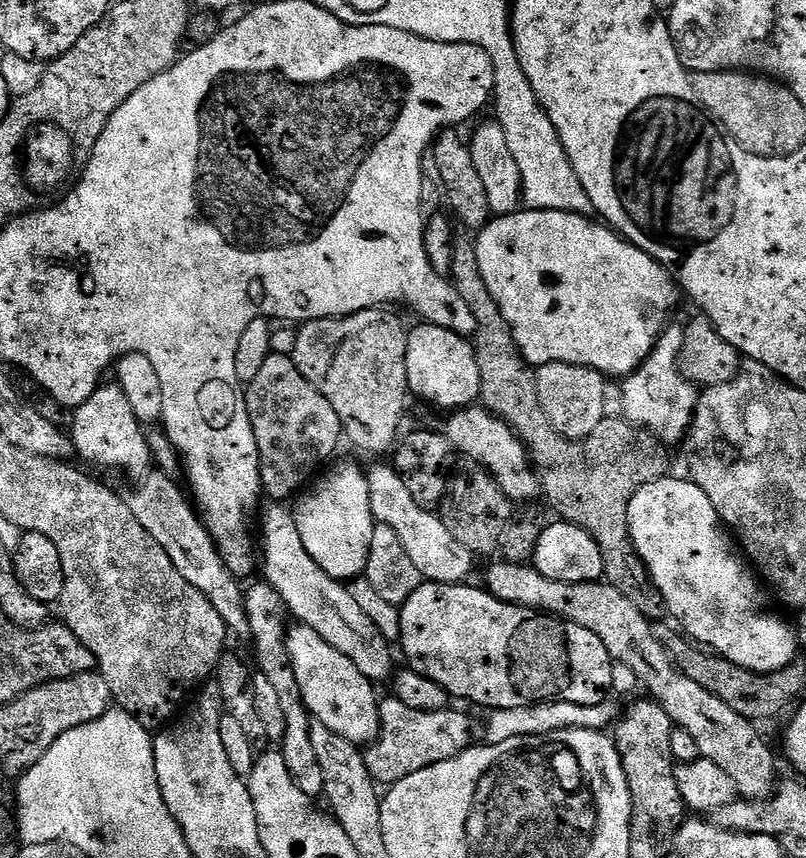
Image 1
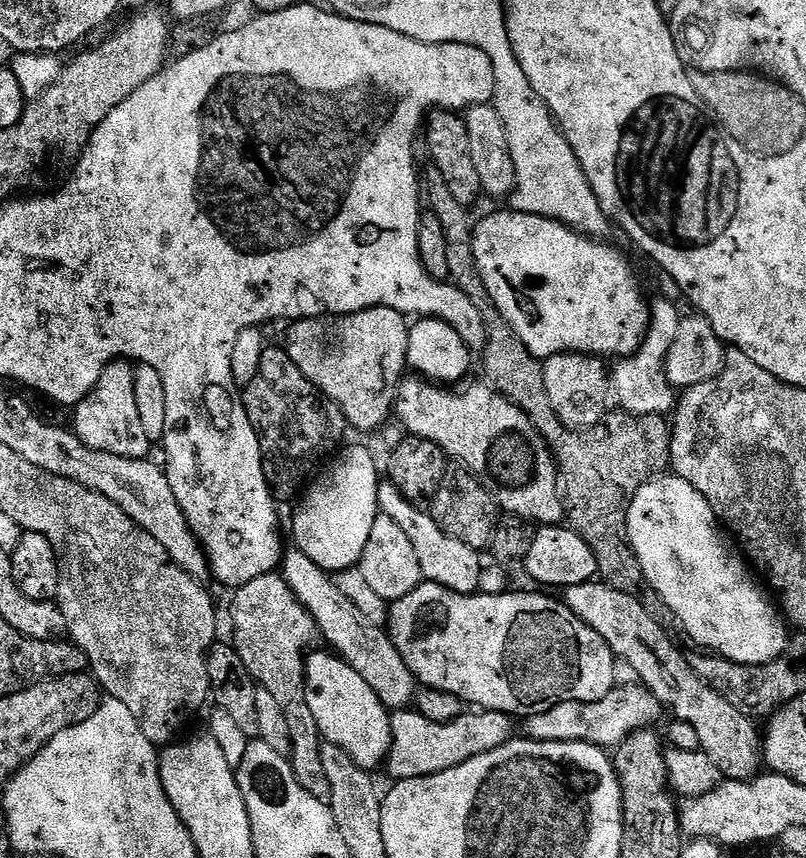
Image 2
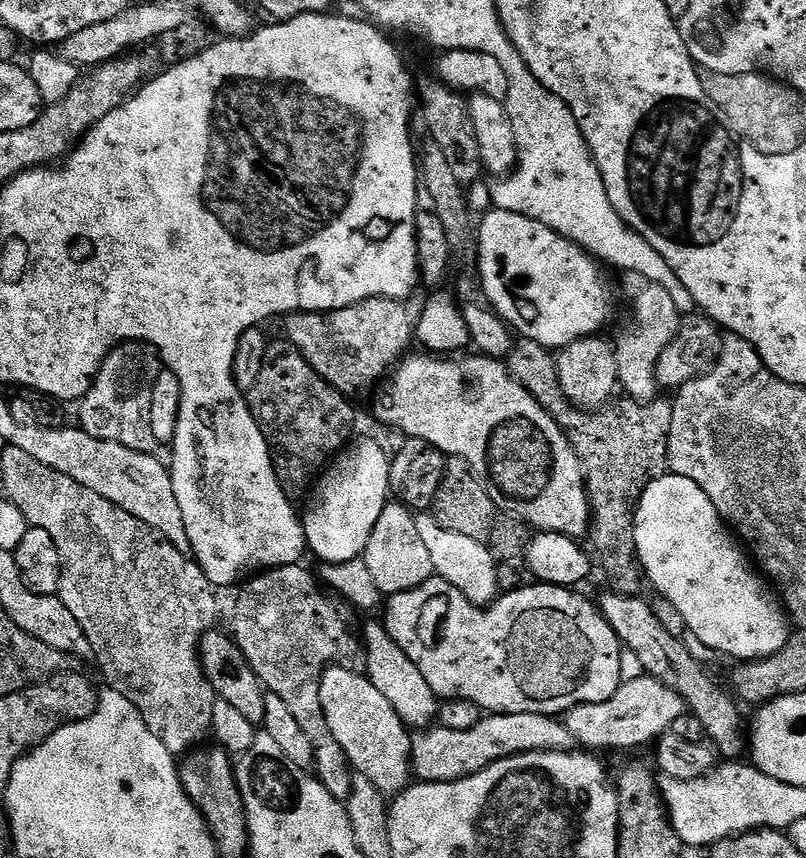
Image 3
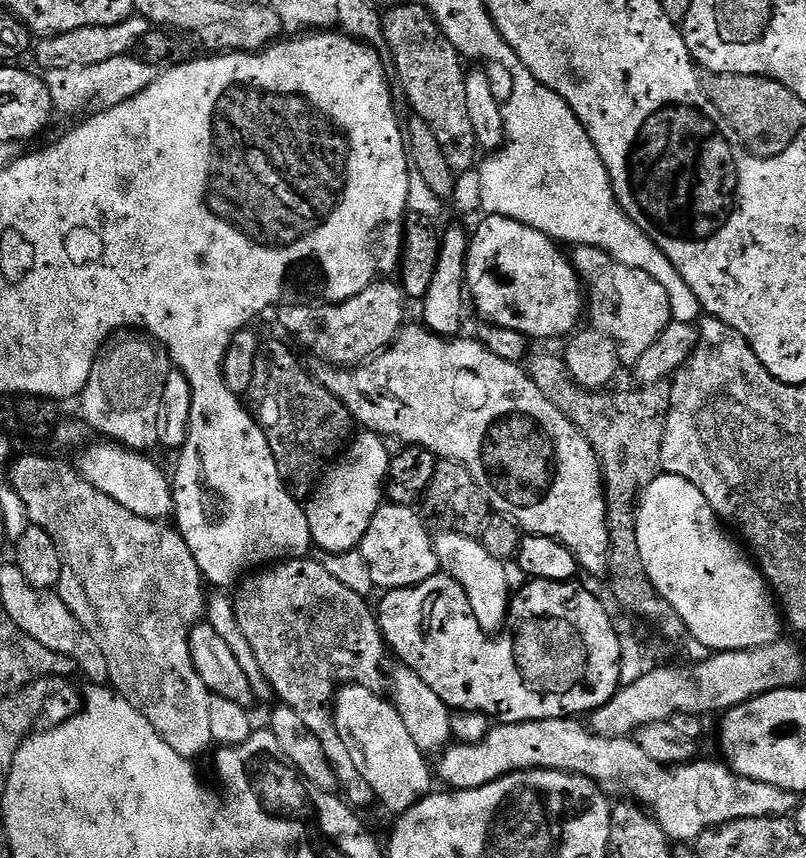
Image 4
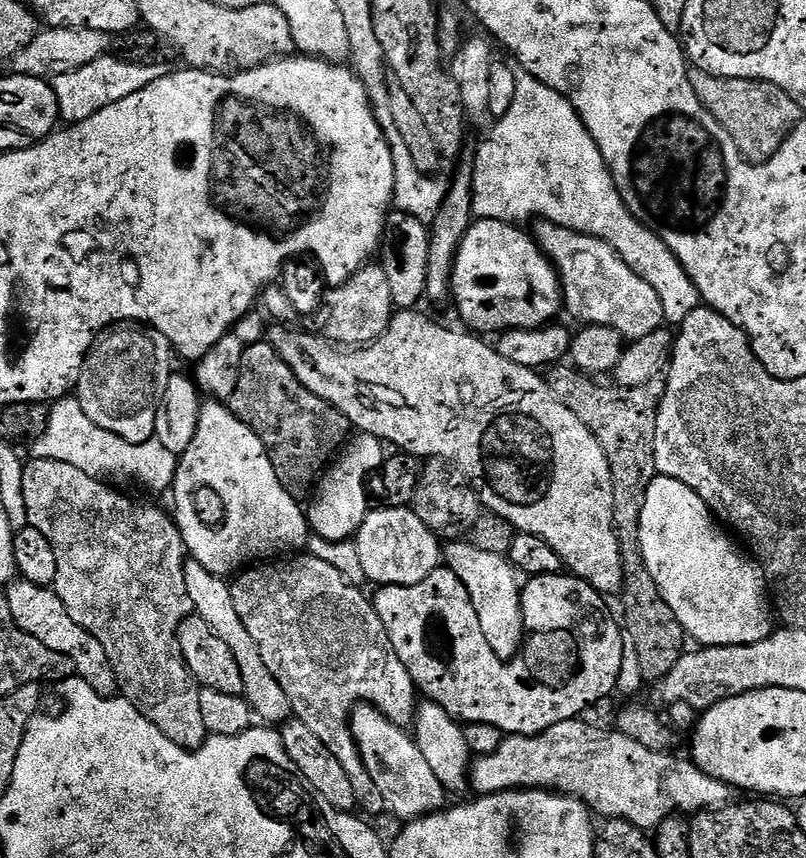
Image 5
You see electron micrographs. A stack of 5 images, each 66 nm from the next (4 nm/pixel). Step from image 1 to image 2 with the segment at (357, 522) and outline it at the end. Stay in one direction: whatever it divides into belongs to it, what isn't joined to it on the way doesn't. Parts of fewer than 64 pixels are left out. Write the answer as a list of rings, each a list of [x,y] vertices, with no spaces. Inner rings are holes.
[[[360,444],[343,448],[311,481],[299,501],[300,509],[292,520],[292,532],[296,535],[295,545],[299,551],[329,574],[344,572],[359,565],[366,542],[370,542],[370,530],[374,530],[374,522],[380,512],[378,494],[382,472],[376,469],[371,450]]]

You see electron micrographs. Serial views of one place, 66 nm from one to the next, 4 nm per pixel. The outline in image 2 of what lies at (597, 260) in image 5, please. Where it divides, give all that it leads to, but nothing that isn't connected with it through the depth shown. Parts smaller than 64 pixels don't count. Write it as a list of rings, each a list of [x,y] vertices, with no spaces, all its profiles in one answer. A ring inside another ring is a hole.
[[[668,298],[653,299],[650,304],[652,321],[648,323],[648,332],[640,344],[639,350],[632,356],[625,356],[615,361],[610,372],[610,384],[614,389],[614,400],[616,400],[623,411],[633,416],[663,416],[667,417],[675,409],[678,403],[677,389],[672,387],[672,383],[666,378],[664,363],[666,356],[670,354],[670,348],[674,346],[674,338],[678,335],[678,328],[682,319],[682,312],[675,308],[673,301]]]

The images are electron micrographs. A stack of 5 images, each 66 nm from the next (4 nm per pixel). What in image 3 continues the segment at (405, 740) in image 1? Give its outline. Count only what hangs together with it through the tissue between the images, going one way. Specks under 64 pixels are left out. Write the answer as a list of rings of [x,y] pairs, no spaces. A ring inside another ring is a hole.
[[[495,714],[485,715],[468,730],[446,730],[439,726],[420,730],[412,736],[412,776],[425,784],[461,780],[463,776],[474,774],[507,756],[517,756],[520,752],[567,752],[573,747],[572,735],[559,719],[542,714]]]

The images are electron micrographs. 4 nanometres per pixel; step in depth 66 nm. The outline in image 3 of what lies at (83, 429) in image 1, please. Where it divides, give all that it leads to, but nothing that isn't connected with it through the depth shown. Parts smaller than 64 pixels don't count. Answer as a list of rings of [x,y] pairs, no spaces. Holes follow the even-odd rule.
[[[125,342],[112,349],[101,362],[92,379],[92,385],[83,400],[79,401],[79,427],[94,438],[130,446],[130,450],[152,452],[158,441],[148,417],[148,403],[152,397],[154,367],[148,361],[149,353],[143,347]]]

